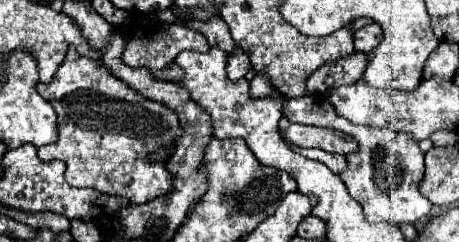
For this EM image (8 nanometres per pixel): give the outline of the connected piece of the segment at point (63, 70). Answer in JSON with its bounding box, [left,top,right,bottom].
[38,49,184,205]

